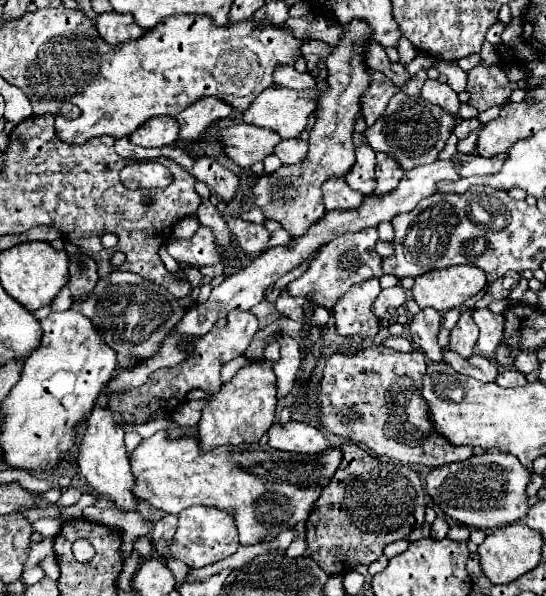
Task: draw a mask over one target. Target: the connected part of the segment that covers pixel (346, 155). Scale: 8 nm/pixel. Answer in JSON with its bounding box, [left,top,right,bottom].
[252,22,370,238]

